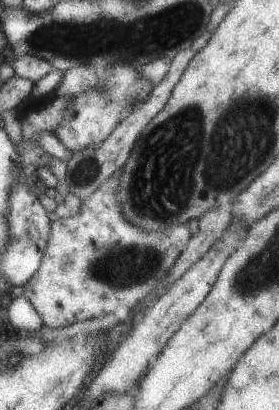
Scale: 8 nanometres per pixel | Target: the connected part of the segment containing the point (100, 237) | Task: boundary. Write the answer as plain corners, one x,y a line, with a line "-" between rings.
118,173
109,176
87,199
81,200
77,215
50,223
50,234
39,267
20,285
23,297
35,308
43,326
62,328
75,321
101,317
113,312
115,307
131,309
151,293
187,245
191,236
188,224
170,225
162,232
143,233
125,223
121,206
116,202
117,190

